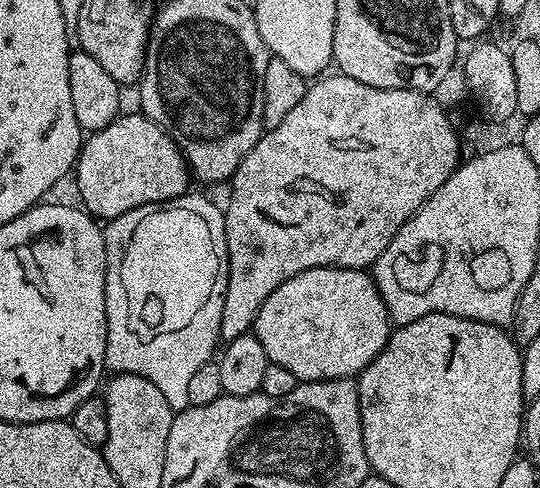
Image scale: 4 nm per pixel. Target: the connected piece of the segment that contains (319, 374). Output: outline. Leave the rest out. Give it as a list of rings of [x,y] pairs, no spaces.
[[[331,265],[330,267],[307,269],[290,279],[286,279],[286,283],[274,287],[274,291],[270,291],[266,303],[262,303],[258,315],[252,321],[251,332],[258,339],[258,343],[262,343],[262,351],[266,351],[271,364],[278,367],[286,367],[286,371],[291,371],[297,382],[303,383],[305,381],[333,381],[343,377],[355,378],[379,355],[382,347],[386,347],[388,337],[392,334],[393,328],[392,321],[388,318],[388,312],[386,311],[386,303],[378,291],[376,280],[373,279],[371,272],[362,269],[339,269],[337,265]]]

